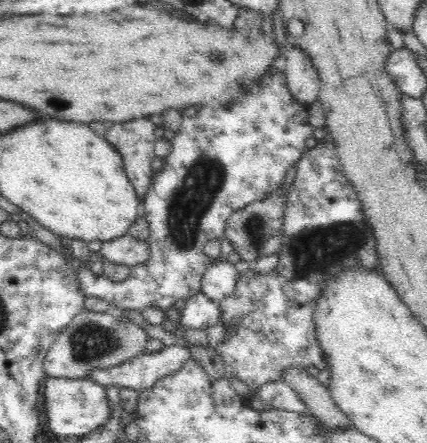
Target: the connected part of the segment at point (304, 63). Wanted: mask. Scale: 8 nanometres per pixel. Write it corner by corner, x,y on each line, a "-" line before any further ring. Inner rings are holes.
297,47
289,49
285,55
285,67
282,72
295,101
310,104
318,100
319,76
303,51
299,51

